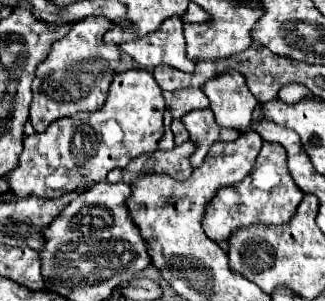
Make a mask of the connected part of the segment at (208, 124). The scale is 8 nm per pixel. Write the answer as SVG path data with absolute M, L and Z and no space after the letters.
M211 109L191 111L191 113L187 113L181 121L185 123L191 139L193 139L195 145L197 145L195 155L190 157L190 162L193 167L199 167L199 165L201 165L201 159L207 155L209 147L211 147L215 141L235 141L235 139L239 139L239 135L241 135L241 131L237 131L237 129L227 129L227 127L217 125Z

